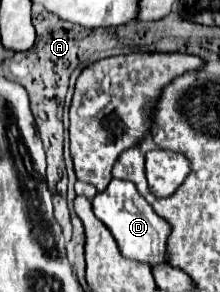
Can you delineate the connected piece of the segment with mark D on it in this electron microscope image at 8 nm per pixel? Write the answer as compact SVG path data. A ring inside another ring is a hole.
M112 179L106 191L98 193L92 201L94 215L110 229L114 235L118 249L122 257L146 263L150 267L156 267L158 263L168 263L168 247L166 239L170 237L170 225L166 219L156 215L156 211L150 207L150 203L138 193L136 185L122 179Z

